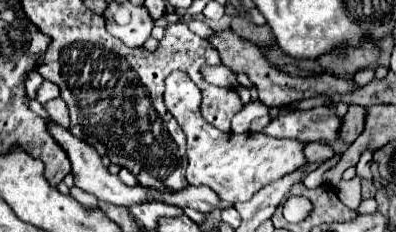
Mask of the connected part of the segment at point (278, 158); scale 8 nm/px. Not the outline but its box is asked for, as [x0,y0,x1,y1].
[165,72,307,204]

